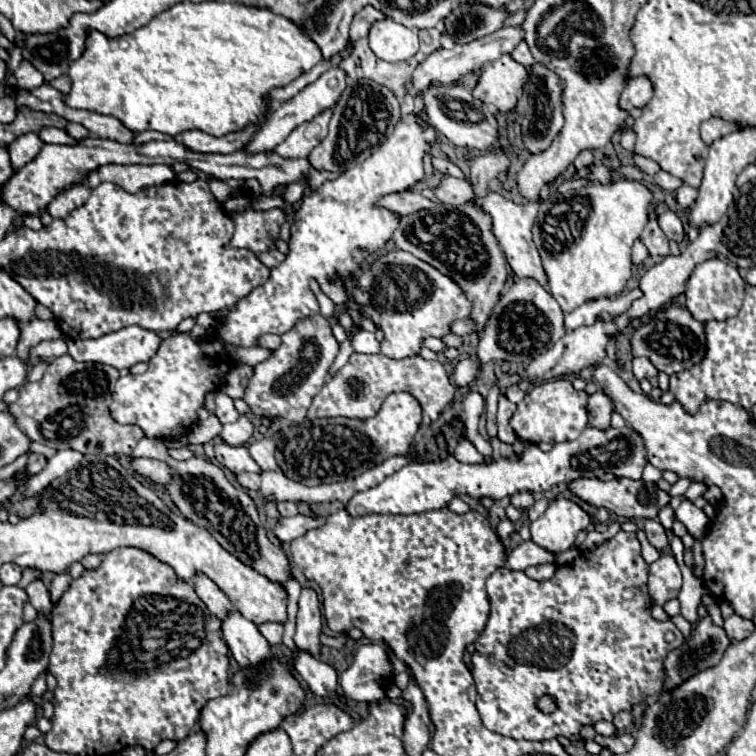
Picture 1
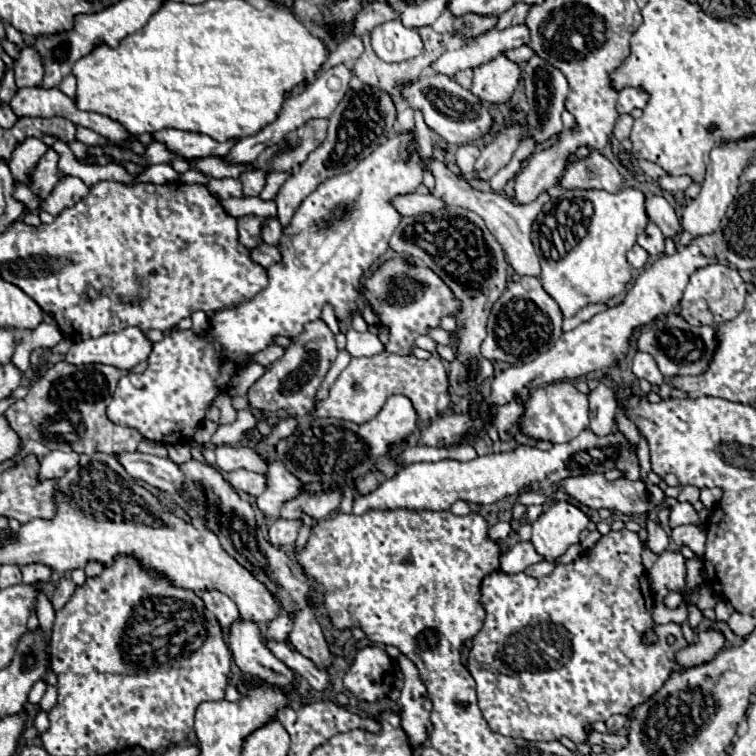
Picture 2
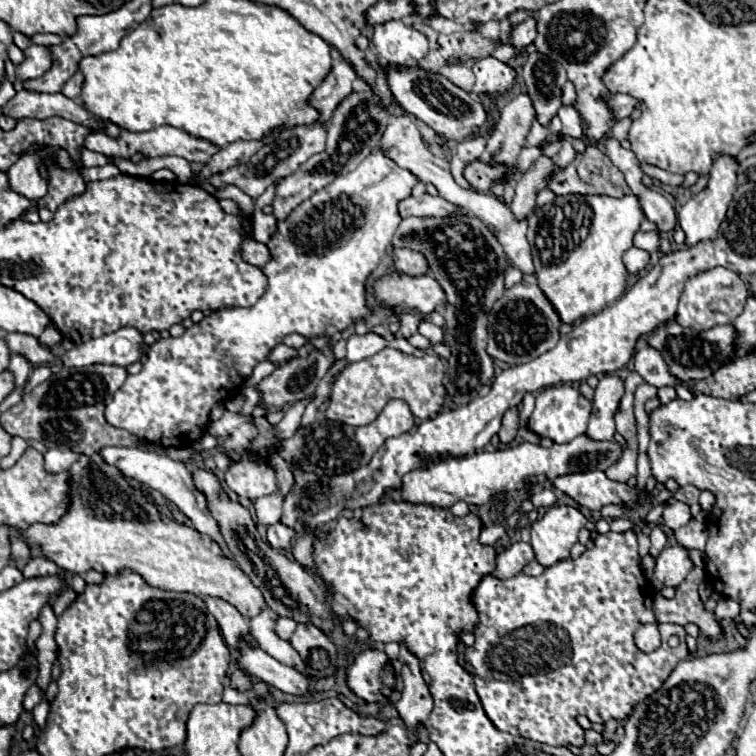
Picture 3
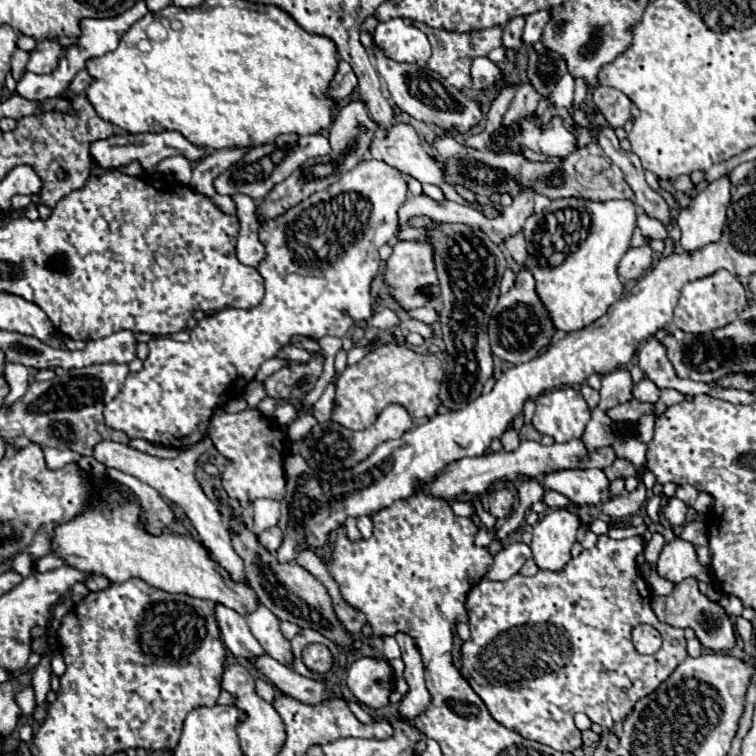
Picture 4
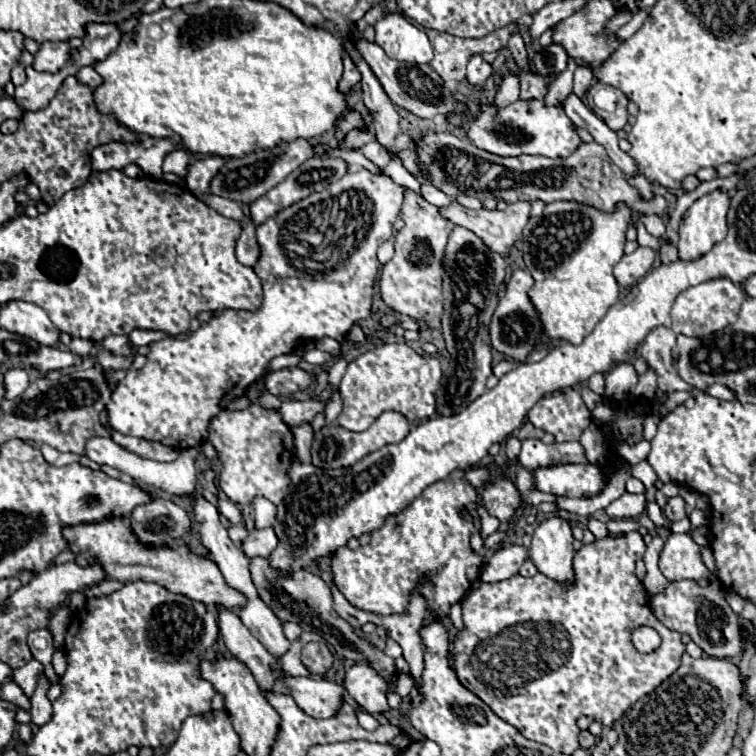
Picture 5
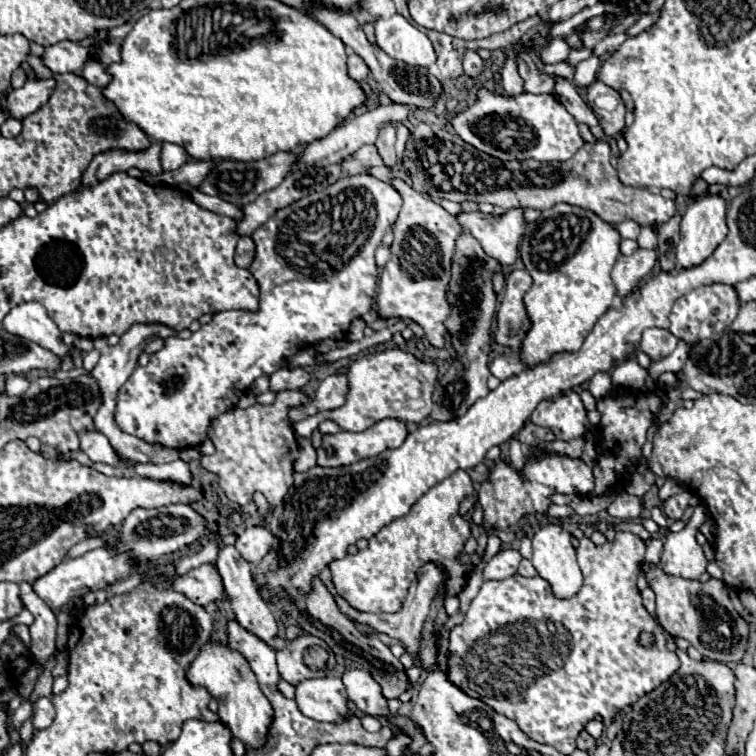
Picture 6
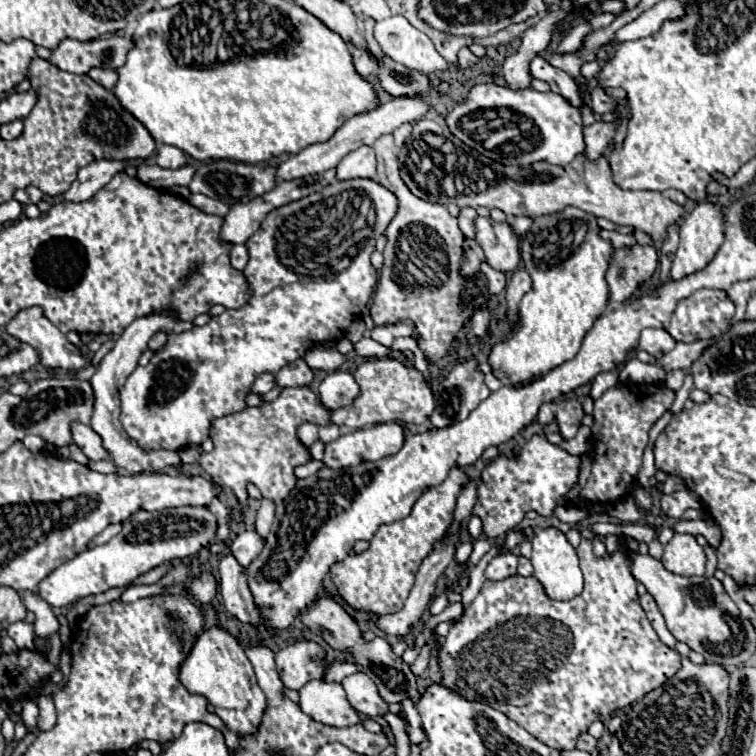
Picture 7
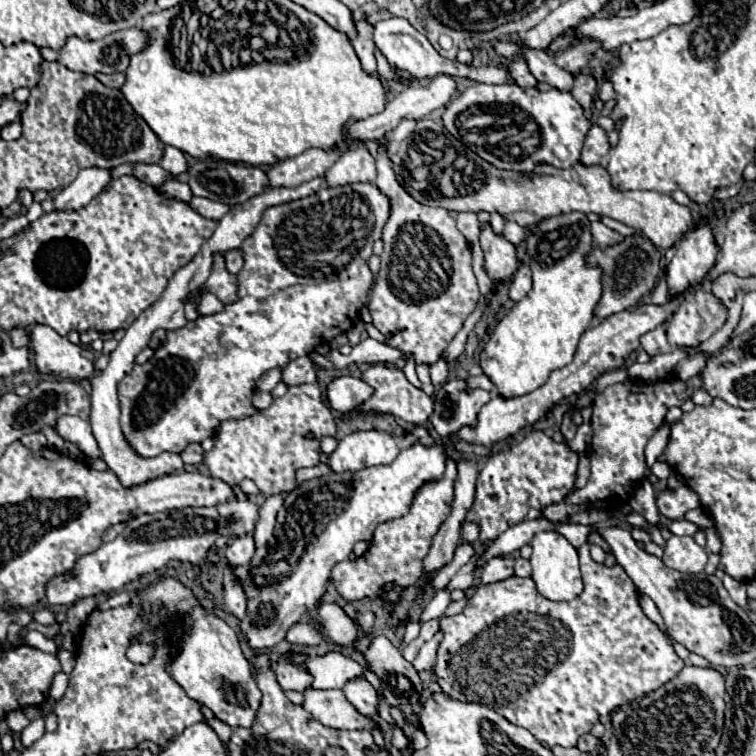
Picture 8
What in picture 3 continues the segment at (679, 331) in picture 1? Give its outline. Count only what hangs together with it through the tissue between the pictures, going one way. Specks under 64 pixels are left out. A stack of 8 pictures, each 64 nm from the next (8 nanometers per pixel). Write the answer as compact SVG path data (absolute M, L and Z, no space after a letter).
M668 322L656 328L652 336L648 338L648 344L652 344L656 350L662 352L666 364L670 366L670 372L680 380L702 380L712 376L718 368L728 364L734 358L736 352L736 338L738 332L732 324L716 326L706 332L694 332L690 328L682 328L676 322Z

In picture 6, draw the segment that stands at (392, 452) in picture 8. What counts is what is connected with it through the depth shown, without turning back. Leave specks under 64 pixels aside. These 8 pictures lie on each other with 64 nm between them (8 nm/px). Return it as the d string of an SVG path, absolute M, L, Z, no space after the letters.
M394 418L380 420L364 432L338 432L334 436L322 436L322 446L316 450L318 464L320 466L334 466L334 468L336 466L348 466L348 464L354 464L356 460L372 458L384 450L398 448L406 440L406 436L408 436L406 424L400 420L394 420Z

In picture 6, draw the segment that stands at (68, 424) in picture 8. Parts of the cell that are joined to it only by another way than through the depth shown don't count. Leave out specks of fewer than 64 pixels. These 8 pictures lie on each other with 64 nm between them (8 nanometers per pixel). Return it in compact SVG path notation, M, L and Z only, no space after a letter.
M82 430L78 436L80 436L80 450L84 450L92 462L104 462L104 464L112 464L112 466L128 466L116 456L114 448L108 444L108 438L104 434L94 432L94 430Z

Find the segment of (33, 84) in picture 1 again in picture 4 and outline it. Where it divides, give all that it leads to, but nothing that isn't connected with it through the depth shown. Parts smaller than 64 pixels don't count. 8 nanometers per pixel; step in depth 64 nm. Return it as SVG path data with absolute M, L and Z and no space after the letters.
M42 40L38 42L38 46L30 52L30 62L26 66L26 70L34 72L34 74L48 74L54 72L60 58L62 58L62 46L54 40Z

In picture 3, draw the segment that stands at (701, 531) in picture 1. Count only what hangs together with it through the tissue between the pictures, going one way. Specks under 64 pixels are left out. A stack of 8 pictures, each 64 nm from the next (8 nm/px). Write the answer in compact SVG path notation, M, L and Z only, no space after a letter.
M672 502L672 504L666 504L662 518L664 518L664 522L666 522L668 528L678 530L678 528L684 526L692 516L690 516L688 504L684 504L684 502Z

